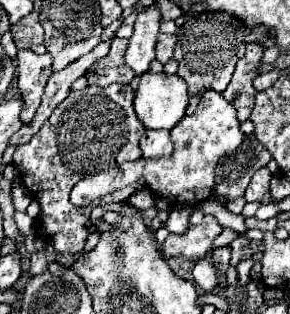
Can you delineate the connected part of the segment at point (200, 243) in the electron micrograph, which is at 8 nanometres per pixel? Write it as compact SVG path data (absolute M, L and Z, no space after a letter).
M210 214L204 216L204 220L196 226L190 226L184 234L170 234L164 244L162 252L164 256L186 256L186 258L206 258L206 254L212 250L214 238L224 230L224 226Z

